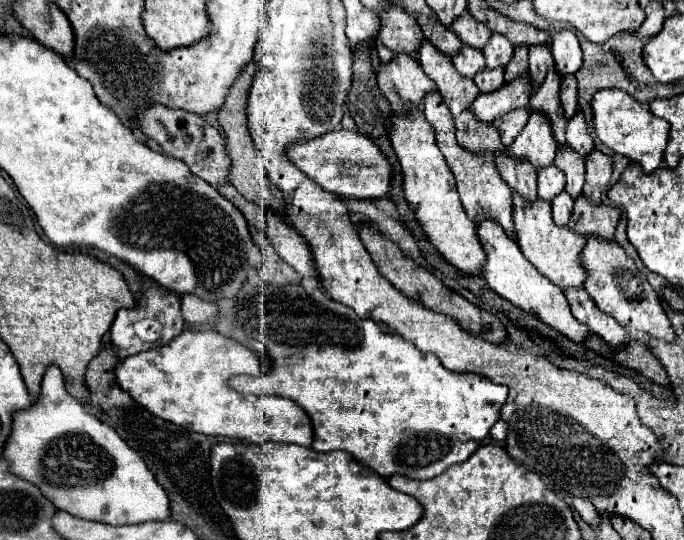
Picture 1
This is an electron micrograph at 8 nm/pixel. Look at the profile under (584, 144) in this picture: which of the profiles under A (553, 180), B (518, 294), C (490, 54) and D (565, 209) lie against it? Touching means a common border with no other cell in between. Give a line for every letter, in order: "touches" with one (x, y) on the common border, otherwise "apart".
A: apart
B: apart
C: apart
D: apart

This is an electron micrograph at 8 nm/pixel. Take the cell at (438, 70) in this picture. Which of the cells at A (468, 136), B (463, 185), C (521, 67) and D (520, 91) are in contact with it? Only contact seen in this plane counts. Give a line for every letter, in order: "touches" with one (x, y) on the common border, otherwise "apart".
A: touches (462, 112)
B: touches (446, 105)
C: apart
D: touches (474, 101)

